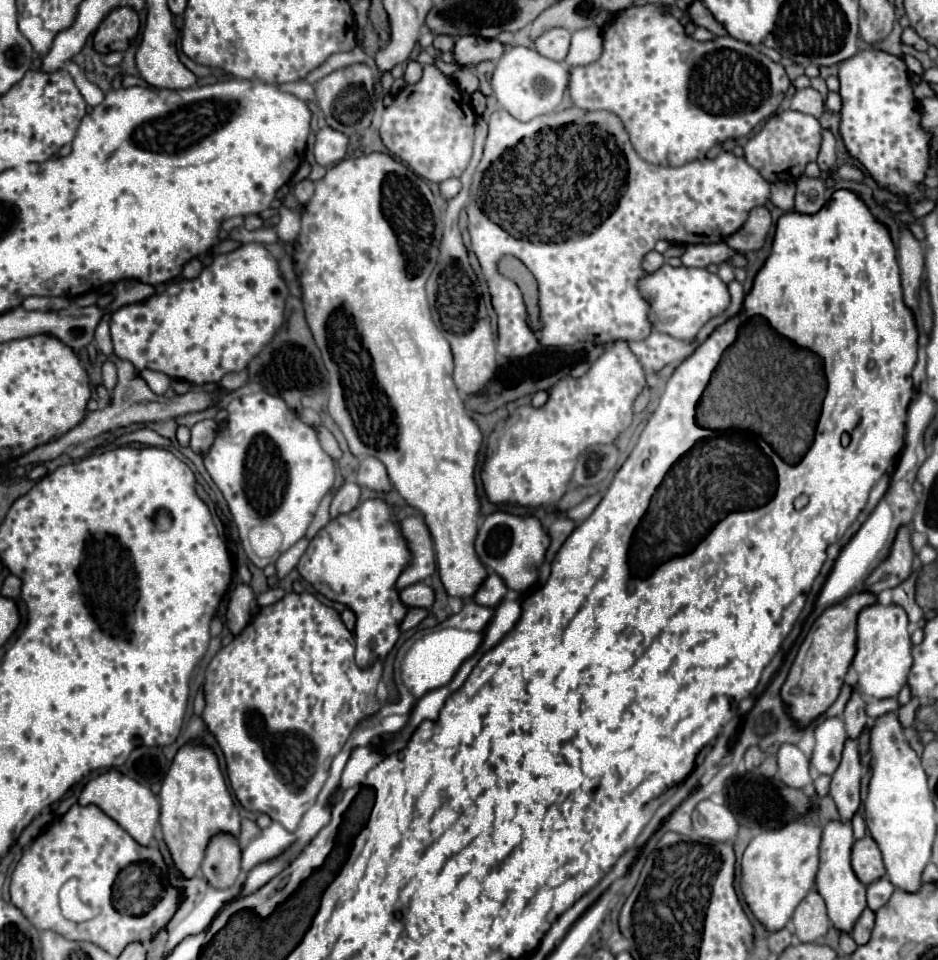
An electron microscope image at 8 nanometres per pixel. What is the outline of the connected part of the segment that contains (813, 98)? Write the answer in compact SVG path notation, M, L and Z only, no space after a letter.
M812 87L798 89L794 93L792 101L790 101L790 109L800 111L800 113L808 113L808 115L818 119L822 115L822 111L824 111L824 97Z

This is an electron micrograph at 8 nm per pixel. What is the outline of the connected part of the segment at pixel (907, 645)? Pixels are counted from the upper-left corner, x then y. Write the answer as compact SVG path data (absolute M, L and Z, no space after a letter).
M870 605L858 615L858 641L856 641L856 657L852 661L854 671L858 673L858 687L864 695L874 699L898 697L904 687L910 667L912 643L908 633L908 617L898 605Z

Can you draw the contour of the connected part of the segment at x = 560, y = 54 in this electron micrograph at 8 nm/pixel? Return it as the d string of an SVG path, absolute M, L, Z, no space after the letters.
M548 29L536 39L536 51L554 61L564 61L568 55L570 31L566 29Z

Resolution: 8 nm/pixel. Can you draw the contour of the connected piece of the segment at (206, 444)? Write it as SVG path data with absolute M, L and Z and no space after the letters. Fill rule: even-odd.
M204 419L198 423L198 427L192 427L192 441L190 441L190 447L204 455L212 443L214 443L214 437L216 437L216 421L214 419Z

